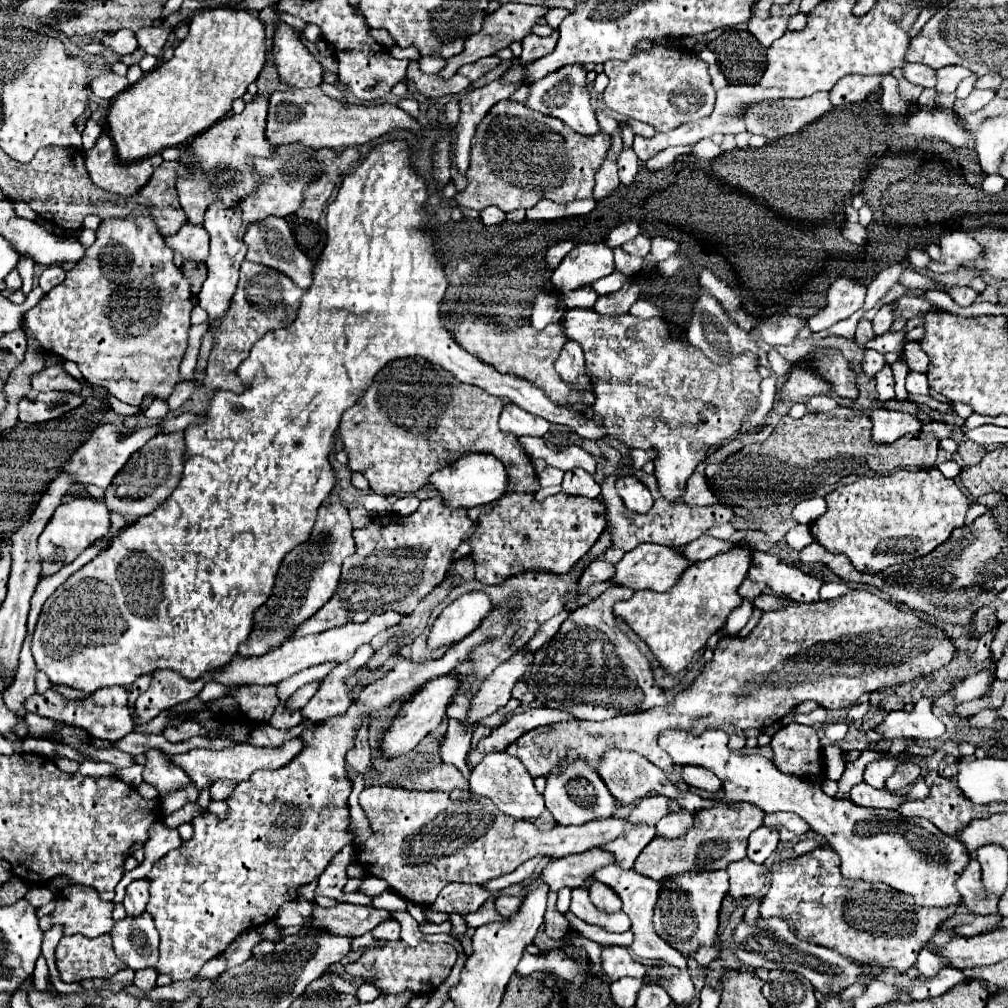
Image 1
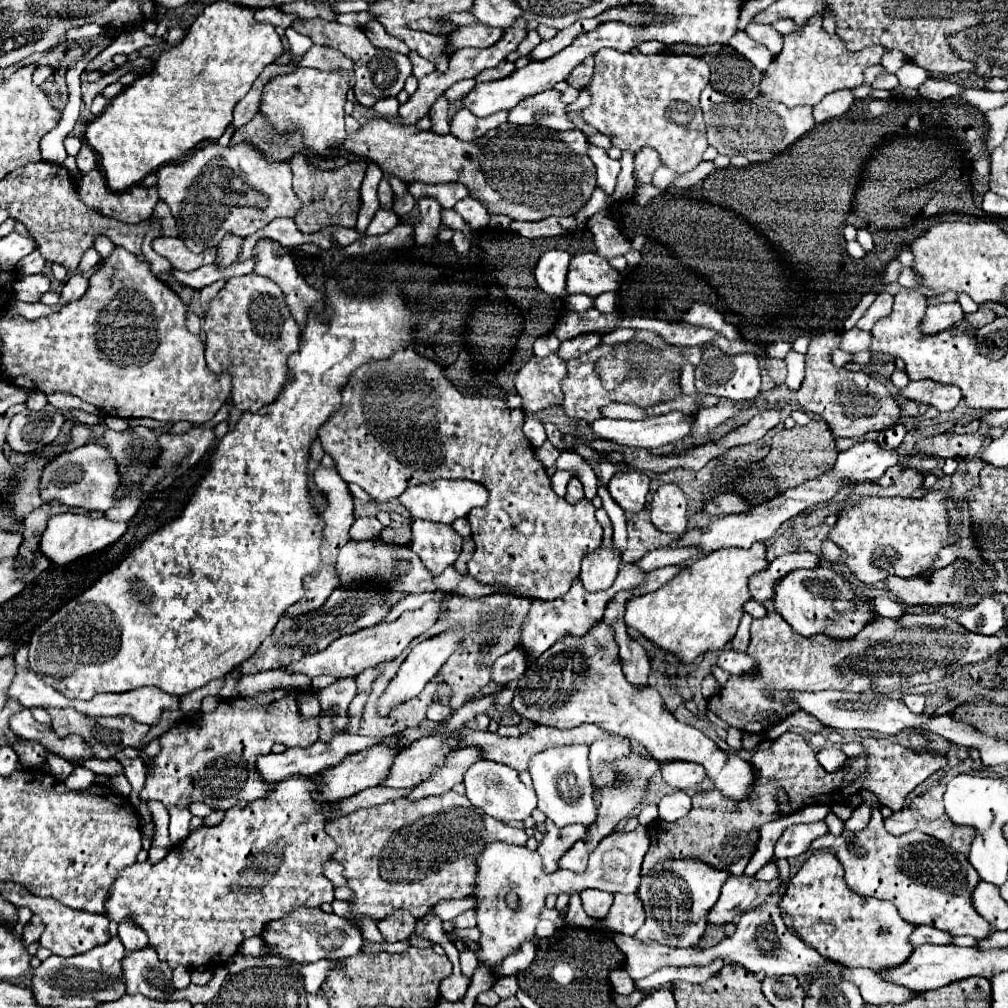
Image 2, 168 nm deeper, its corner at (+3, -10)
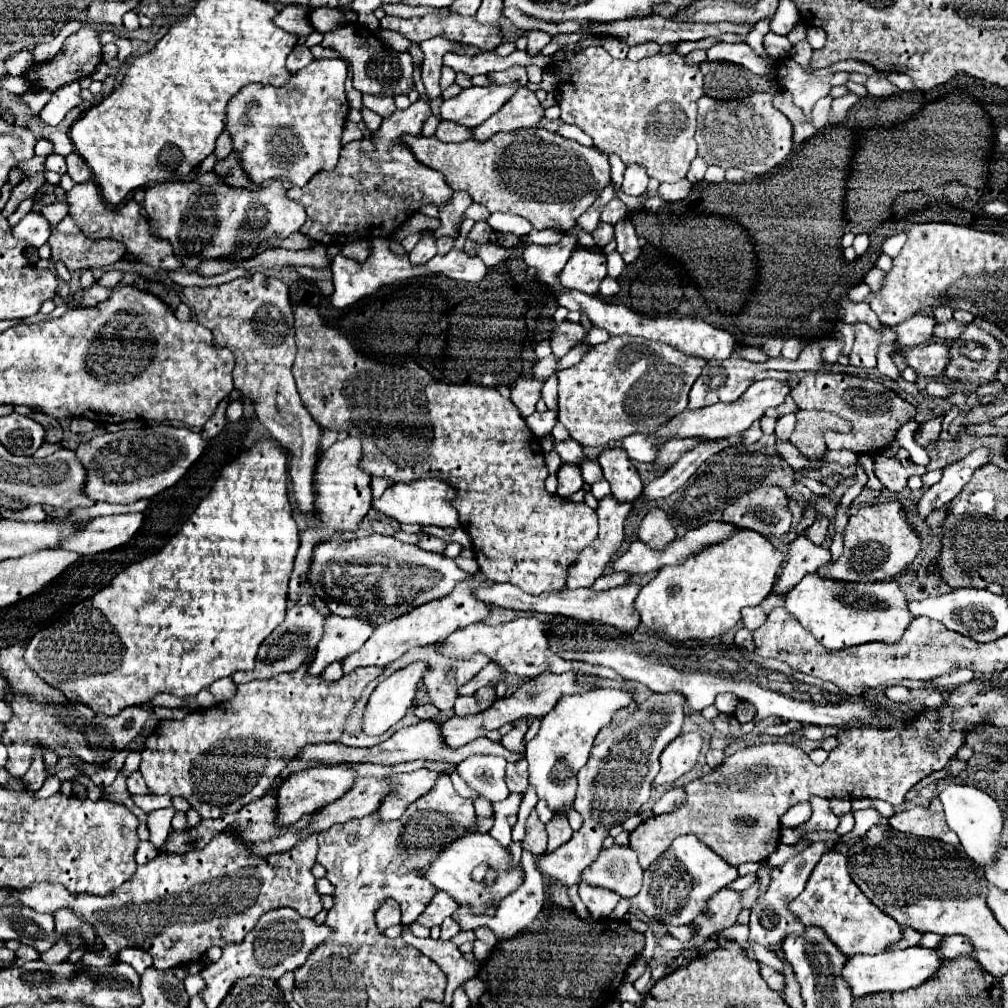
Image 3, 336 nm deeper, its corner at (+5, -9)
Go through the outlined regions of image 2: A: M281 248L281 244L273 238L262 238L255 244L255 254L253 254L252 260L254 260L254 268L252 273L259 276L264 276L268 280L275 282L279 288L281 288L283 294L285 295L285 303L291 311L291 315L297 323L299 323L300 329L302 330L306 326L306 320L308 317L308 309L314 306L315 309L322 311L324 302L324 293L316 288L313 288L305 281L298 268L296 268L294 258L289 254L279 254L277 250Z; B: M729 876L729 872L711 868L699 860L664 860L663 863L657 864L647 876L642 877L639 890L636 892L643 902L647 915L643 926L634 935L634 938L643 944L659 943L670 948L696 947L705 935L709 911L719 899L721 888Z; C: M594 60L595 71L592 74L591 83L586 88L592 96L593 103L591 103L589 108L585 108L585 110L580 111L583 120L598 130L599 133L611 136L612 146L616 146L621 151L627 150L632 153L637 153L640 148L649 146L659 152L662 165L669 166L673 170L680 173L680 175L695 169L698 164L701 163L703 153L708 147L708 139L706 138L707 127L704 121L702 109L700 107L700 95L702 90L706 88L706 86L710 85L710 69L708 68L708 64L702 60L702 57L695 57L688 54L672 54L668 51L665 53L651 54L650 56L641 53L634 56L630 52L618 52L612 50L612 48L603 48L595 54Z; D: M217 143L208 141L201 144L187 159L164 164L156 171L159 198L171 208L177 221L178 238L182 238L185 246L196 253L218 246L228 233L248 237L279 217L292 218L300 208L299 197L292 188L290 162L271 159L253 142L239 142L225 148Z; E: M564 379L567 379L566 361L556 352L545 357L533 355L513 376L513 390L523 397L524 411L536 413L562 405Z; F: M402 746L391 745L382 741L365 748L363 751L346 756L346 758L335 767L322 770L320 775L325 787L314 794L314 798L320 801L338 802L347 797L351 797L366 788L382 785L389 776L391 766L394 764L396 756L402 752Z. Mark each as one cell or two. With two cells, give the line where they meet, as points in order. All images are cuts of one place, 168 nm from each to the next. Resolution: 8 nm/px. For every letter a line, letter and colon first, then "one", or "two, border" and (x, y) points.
A: one
B: one
C: one
D: one
E: one
F: one

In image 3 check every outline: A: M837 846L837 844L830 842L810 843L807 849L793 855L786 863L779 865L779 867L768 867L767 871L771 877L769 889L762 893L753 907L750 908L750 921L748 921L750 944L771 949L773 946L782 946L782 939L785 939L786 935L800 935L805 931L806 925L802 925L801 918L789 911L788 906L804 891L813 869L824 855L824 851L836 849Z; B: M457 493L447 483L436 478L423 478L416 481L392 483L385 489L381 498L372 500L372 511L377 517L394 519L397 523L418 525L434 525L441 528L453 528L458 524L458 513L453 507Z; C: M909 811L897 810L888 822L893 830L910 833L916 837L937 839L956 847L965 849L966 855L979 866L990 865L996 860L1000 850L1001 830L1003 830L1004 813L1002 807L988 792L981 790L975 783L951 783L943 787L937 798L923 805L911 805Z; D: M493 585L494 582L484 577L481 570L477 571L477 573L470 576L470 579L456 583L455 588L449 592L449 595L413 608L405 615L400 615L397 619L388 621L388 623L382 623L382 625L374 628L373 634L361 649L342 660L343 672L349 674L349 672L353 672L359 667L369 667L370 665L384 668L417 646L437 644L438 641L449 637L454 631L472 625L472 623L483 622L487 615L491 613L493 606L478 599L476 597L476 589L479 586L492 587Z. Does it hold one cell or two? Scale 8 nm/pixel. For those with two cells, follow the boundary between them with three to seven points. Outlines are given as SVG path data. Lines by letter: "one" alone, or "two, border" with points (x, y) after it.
A: one
B: one
C: two, border (937, 798), (940, 800), (943, 808), (945, 822), (956, 835), (960, 844)
D: one

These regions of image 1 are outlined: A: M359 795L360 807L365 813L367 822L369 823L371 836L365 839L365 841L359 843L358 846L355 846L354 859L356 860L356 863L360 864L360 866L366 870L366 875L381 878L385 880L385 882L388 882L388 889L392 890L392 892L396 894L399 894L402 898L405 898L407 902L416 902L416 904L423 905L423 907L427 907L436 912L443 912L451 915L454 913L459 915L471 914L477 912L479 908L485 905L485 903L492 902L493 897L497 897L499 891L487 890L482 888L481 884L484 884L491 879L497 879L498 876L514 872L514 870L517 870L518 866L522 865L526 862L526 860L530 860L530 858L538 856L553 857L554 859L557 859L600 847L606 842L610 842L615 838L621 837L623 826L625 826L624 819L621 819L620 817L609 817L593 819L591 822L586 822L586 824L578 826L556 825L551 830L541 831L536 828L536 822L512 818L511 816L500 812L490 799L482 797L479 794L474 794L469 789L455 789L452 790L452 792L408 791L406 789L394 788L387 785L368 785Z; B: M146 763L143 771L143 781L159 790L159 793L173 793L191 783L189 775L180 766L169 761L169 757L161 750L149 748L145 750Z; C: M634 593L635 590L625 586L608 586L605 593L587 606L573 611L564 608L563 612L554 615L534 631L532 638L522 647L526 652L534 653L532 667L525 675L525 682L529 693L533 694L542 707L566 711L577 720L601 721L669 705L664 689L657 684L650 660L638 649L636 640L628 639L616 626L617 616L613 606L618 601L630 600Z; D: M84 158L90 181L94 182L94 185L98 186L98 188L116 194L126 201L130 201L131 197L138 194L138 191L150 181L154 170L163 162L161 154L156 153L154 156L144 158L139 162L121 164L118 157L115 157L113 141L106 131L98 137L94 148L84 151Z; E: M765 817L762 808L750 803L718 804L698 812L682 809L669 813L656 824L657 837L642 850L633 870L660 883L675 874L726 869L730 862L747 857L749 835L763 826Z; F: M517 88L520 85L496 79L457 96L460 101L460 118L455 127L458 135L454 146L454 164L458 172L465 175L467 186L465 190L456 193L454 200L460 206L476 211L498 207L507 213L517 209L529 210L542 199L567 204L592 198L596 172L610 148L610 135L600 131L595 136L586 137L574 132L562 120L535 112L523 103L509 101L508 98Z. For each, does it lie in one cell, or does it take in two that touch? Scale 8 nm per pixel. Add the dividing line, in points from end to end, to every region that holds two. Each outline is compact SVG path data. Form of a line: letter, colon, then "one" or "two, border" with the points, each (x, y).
A: two, border (480, 885), (460, 881), (448, 883), (427, 907)
B: one
C: two, border (571, 611), (559, 626), (557, 632), (535, 653)
D: one
E: two, border (693, 812), (692, 825), (683, 834), (673, 838), (657, 837)
F: two, border (507, 99), (499, 100), (477, 124), (470, 141), (468, 166), (465, 174)

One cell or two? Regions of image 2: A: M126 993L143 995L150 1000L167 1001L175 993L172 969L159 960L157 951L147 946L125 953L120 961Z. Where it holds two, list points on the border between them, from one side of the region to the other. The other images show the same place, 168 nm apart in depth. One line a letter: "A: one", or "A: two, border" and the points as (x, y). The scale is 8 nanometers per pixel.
A: one

